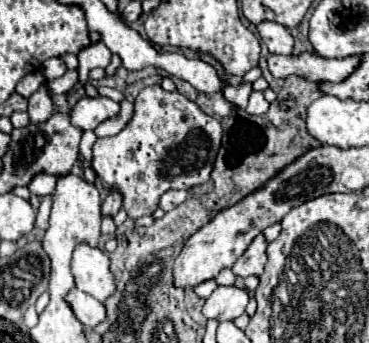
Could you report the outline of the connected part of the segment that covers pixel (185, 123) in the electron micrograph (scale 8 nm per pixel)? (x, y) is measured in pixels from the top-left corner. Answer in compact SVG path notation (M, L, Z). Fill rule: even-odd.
M154 84L138 94L138 98L134 100L134 114L122 132L118 132L116 136L98 138L94 142L92 168L102 182L106 182L110 188L116 188L122 194L122 208L132 220L136 220L140 216L152 214L158 208L158 200L166 190L190 190L192 186L208 182L220 148L220 140L222 126L216 118L202 112L198 104L194 104L180 92L166 92L160 84Z

